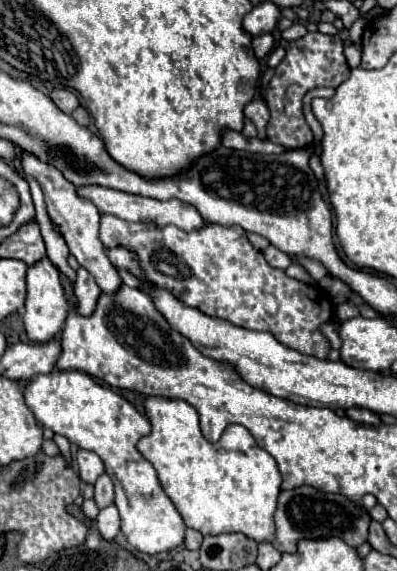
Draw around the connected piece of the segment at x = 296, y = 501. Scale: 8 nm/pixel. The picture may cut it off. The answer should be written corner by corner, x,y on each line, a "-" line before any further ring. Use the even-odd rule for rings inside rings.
297,487
291,491
281,491
279,505
275,511
275,525
277,535
273,547
281,553
285,551
293,553
297,549
299,539
315,539
315,537
341,537
347,545
359,547
361,543
367,541
369,513
351,499
345,499
345,495
323,493
315,487

